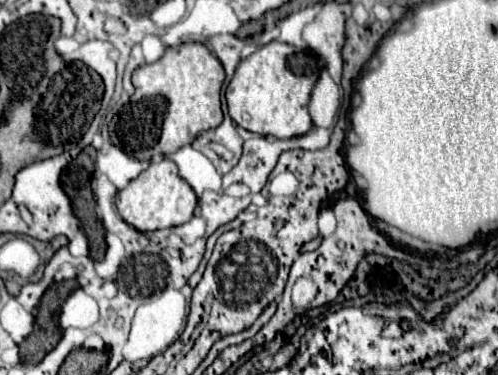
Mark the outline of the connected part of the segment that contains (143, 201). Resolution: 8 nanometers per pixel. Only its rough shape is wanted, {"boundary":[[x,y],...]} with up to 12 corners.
{"boundary":[[171,155],[115,197],[123,221],[141,233],[193,217],[197,197]]}

